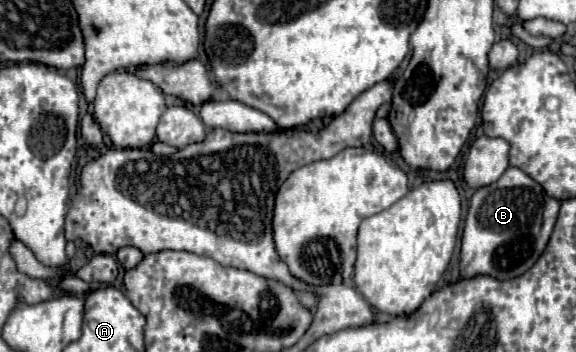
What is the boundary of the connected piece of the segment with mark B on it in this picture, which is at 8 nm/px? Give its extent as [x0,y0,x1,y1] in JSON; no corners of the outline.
[460,166,560,280]

